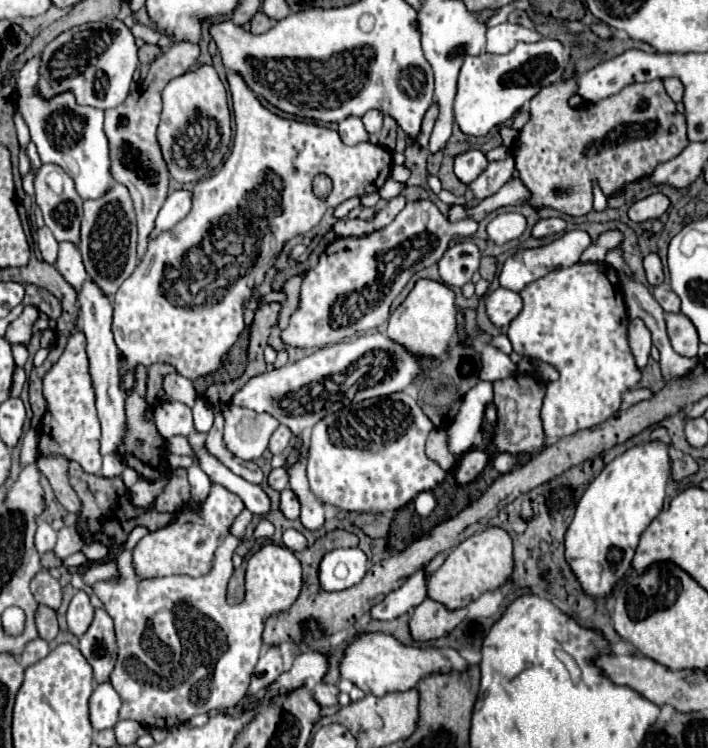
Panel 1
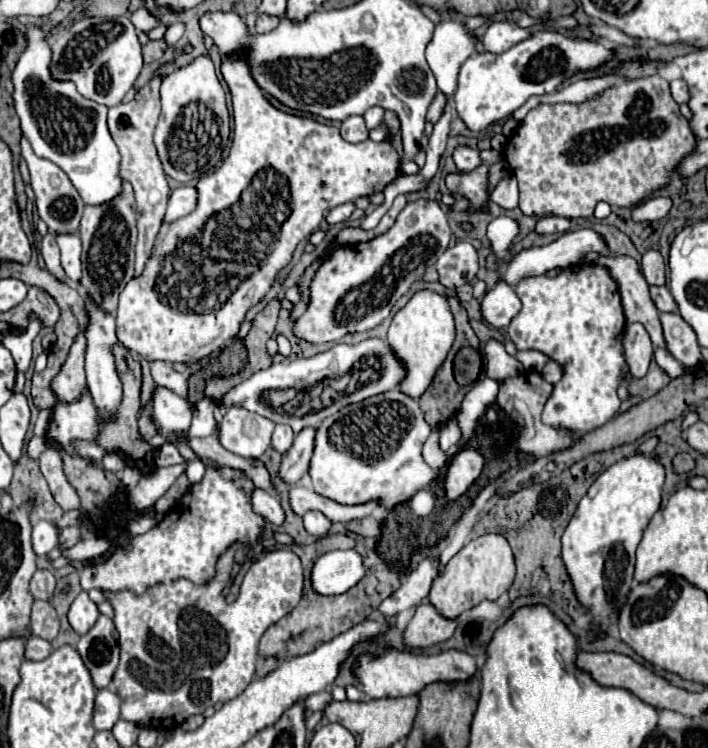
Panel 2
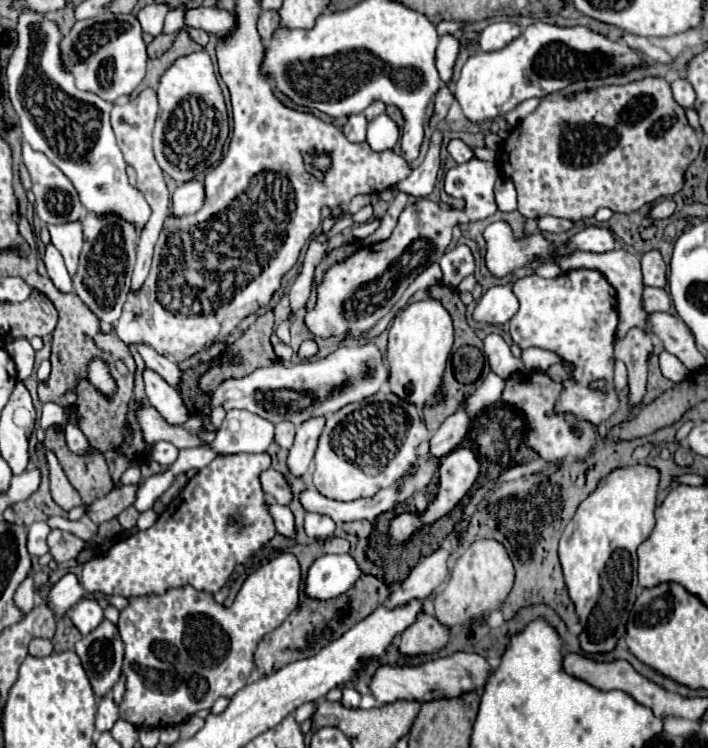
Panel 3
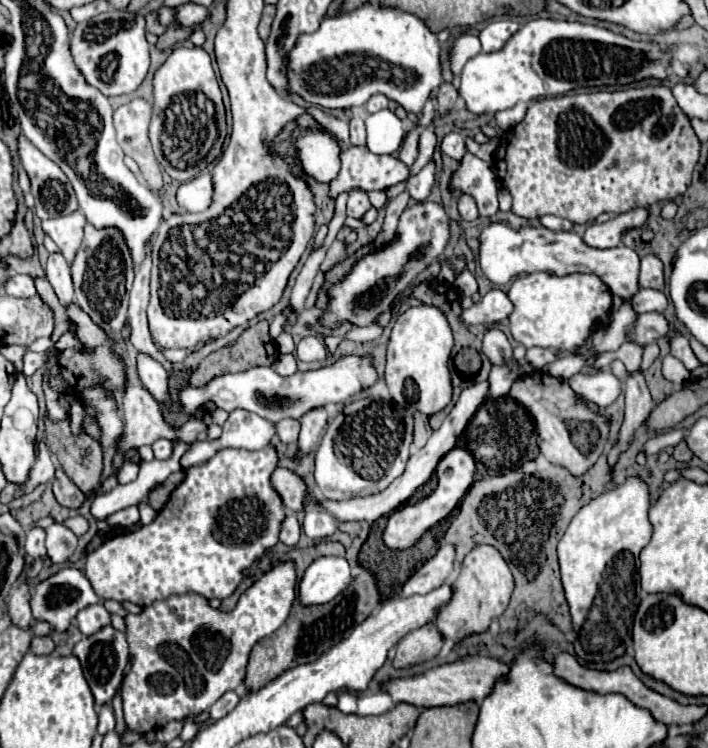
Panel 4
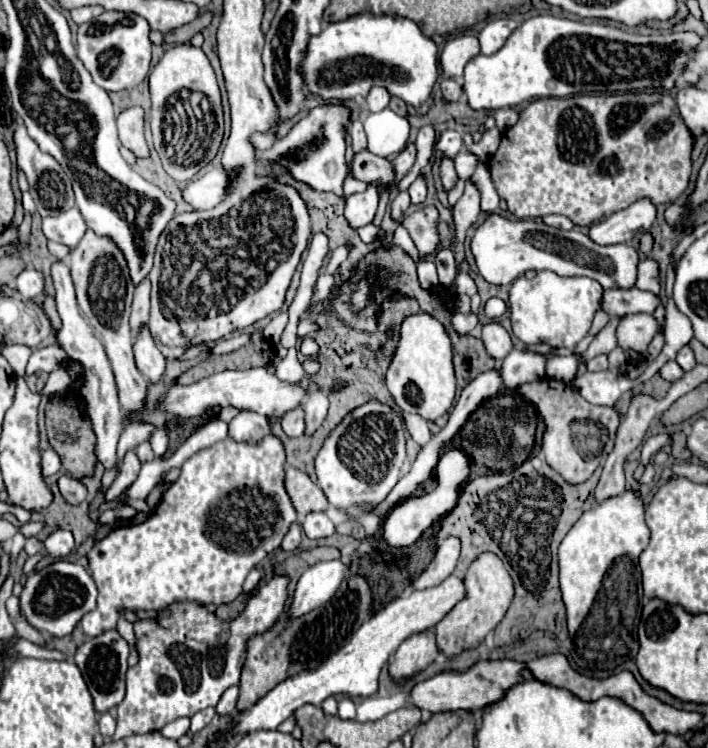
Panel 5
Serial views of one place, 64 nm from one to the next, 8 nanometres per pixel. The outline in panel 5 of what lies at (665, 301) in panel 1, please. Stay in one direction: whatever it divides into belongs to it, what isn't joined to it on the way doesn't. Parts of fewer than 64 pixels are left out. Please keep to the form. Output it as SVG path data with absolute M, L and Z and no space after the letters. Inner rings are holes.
M606 290L602 298L602 310L606 314L624 316L624 314L638 314L648 312L652 314L660 306L660 296L650 294L646 290Z

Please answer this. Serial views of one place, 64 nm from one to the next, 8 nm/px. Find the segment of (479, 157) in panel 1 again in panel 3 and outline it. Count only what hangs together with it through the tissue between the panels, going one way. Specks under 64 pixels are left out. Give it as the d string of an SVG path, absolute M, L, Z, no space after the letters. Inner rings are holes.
M450 140L450 142L448 142L448 152L450 152L450 156L452 156L458 164L464 164L464 162L468 162L468 160L474 158L472 148L466 146L462 140Z

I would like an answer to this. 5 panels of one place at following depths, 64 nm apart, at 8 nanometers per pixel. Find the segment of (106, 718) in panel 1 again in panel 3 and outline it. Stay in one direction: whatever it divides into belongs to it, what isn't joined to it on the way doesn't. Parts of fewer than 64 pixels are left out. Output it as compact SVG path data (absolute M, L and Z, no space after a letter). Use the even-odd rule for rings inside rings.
M112 694L98 698L98 712L96 712L96 730L106 732L112 730L114 722L118 720L118 706L112 700Z

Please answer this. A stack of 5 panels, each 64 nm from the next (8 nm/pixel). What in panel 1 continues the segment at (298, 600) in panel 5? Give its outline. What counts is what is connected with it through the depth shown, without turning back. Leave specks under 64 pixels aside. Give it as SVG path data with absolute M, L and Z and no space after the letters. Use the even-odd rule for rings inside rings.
M360 548L332 550L320 562L320 584L328 592L358 584L368 570L368 558Z

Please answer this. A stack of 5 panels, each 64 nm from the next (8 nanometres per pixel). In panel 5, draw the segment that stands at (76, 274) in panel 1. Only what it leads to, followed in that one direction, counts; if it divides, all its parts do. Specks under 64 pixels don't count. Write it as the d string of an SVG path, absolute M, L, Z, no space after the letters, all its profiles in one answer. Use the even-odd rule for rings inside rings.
M72 208L58 216L44 218L42 230L48 240L60 242L60 244L68 246L70 250L74 250L74 246L78 246L78 242L82 240L84 232L86 232L86 222L84 222L80 210Z

